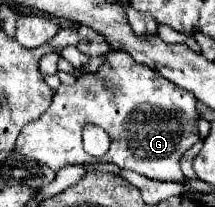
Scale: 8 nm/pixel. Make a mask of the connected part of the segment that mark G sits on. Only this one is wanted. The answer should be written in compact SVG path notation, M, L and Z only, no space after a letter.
M112 52L102 60L98 72L86 74L78 78L72 86L60 86L50 108L46 114L42 114L38 120L26 124L20 130L18 142L16 142L16 152L24 154L40 164L50 166L52 170L60 170L72 164L82 164L84 162L84 148L82 148L82 128L86 124L96 124L102 126L108 136L110 136L110 150L92 162L110 162L116 164L118 168L134 170L150 180L160 180L160 182L186 182L186 176L180 170L180 158L188 148L192 148L198 140L198 108L196 108L196 98L188 94L186 90L180 90L178 86L172 86L166 78L160 78L152 68L134 64L132 58L128 58L124 52Z

